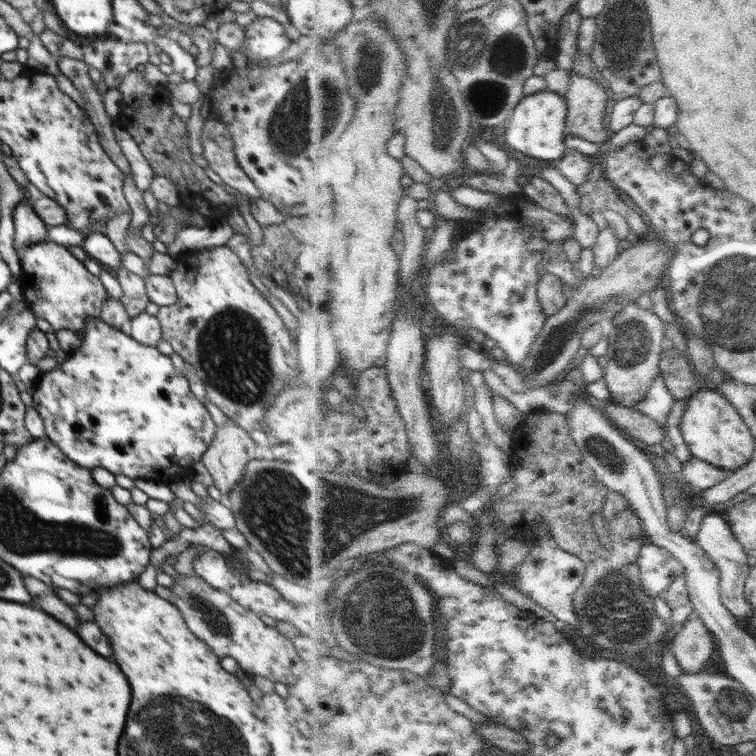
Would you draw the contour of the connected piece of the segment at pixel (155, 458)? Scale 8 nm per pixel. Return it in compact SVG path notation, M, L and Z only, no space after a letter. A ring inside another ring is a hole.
M90 317L86 321L85 328L80 333L80 336L82 341L80 347L70 353L68 358L58 364L54 370L41 372L36 386L30 391L33 398L32 406L39 412L44 422L46 438L50 439L72 462L82 468L92 470L100 466L100 468L106 468L114 475L122 473L126 476L131 476L133 479L146 478L147 480L154 480L158 484L161 484L160 478L162 476L191 474L191 464L201 461L202 455L214 438L217 426L212 421L205 404L198 400L198 397L192 392L188 380L174 368L170 357L160 353L156 347L140 344L130 335L126 335L120 329L105 323L99 317Z

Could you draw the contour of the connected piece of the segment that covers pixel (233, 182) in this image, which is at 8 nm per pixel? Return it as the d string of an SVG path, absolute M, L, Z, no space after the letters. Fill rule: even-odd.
M216 118L206 120L201 130L201 145L208 167L222 178L224 185L235 188L251 201L261 196L252 179L240 168L224 123Z

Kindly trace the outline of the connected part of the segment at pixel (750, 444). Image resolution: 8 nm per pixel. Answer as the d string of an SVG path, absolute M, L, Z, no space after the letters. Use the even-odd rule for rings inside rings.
M704 387L698 389L689 402L682 430L694 456L720 468L738 472L753 459L755 453L753 429L734 406L733 401L719 390L707 390Z

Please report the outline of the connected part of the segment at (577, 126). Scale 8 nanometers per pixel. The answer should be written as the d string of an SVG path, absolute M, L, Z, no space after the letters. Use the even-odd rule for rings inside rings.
M572 71L573 83L569 94L569 122L566 127L567 136L579 135L584 139L597 143L609 140L606 127L606 110L610 95L598 79L584 77Z

